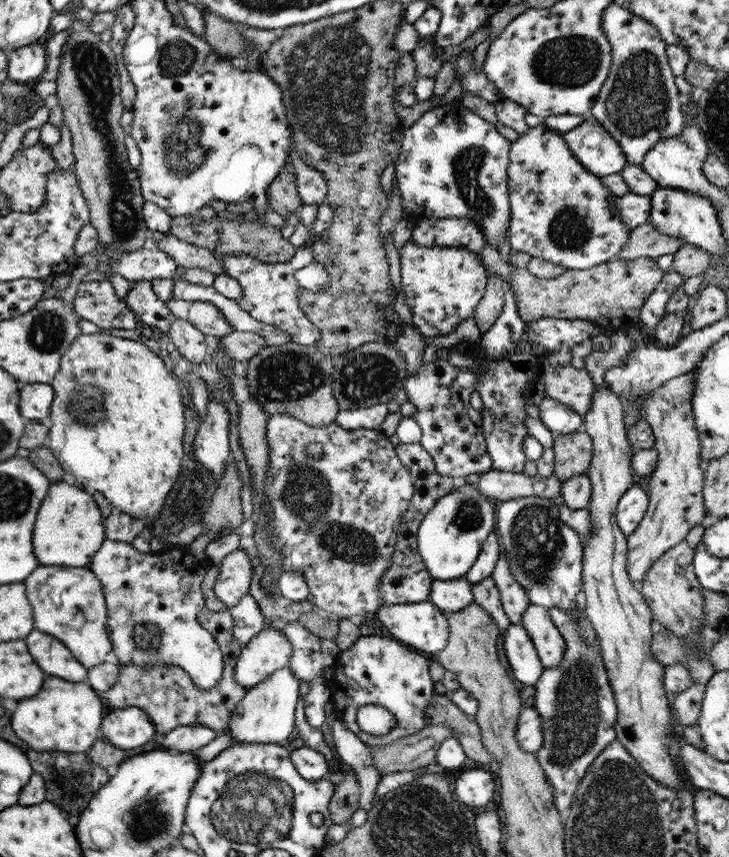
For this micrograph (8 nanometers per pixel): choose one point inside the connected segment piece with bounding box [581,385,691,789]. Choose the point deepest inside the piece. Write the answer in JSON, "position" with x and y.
{"position":[623,621]}

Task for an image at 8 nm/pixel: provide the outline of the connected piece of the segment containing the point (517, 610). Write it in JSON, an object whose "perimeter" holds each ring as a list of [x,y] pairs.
{"perimeter":[[[504,550],[500,552],[499,562],[496,564],[492,576],[496,581],[502,606],[508,620],[511,624],[522,624],[522,613],[526,611],[526,607],[530,605],[530,598],[526,594],[526,590],[514,582],[514,578],[509,574],[507,559]]]}

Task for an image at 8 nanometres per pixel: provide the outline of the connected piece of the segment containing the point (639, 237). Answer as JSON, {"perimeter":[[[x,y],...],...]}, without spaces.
{"perimeter":[[[644,224],[631,230],[626,246],[616,254],[616,260],[634,260],[640,257],[660,258],[663,254],[674,254],[684,244],[682,237],[660,233],[652,224]]]}

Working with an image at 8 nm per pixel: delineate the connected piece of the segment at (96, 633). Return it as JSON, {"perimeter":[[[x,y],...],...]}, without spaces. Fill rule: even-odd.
{"perimeter":[[[40,566],[40,568],[36,568],[36,572],[32,572],[32,576],[28,576],[28,580],[24,580],[24,584],[28,584],[27,596],[28,600],[31,601],[31,607],[34,609],[35,629],[58,637],[87,669],[106,661],[106,654],[113,650],[107,623],[107,601],[106,596],[104,596],[102,581],[88,566],[82,568]]]}

